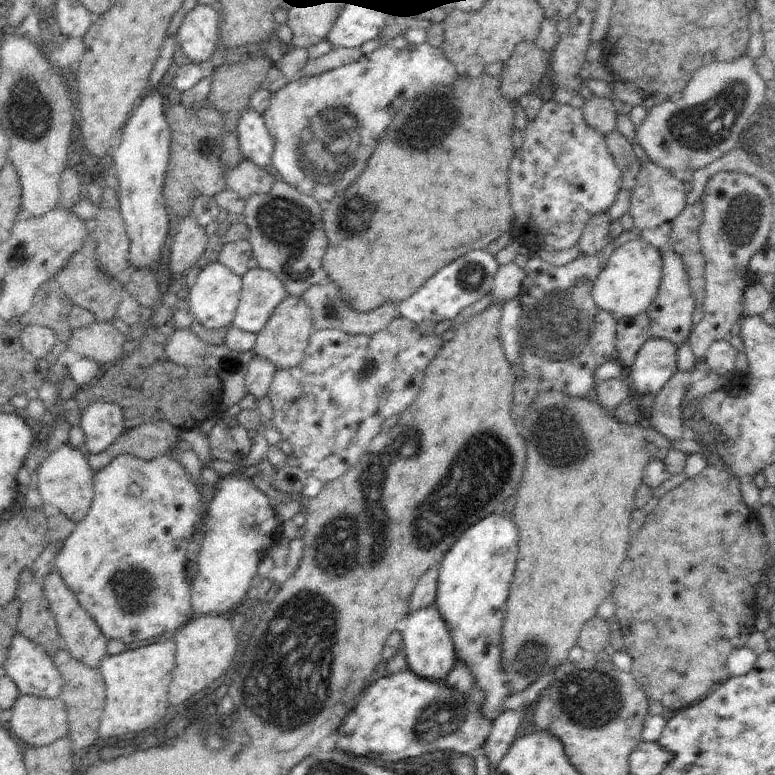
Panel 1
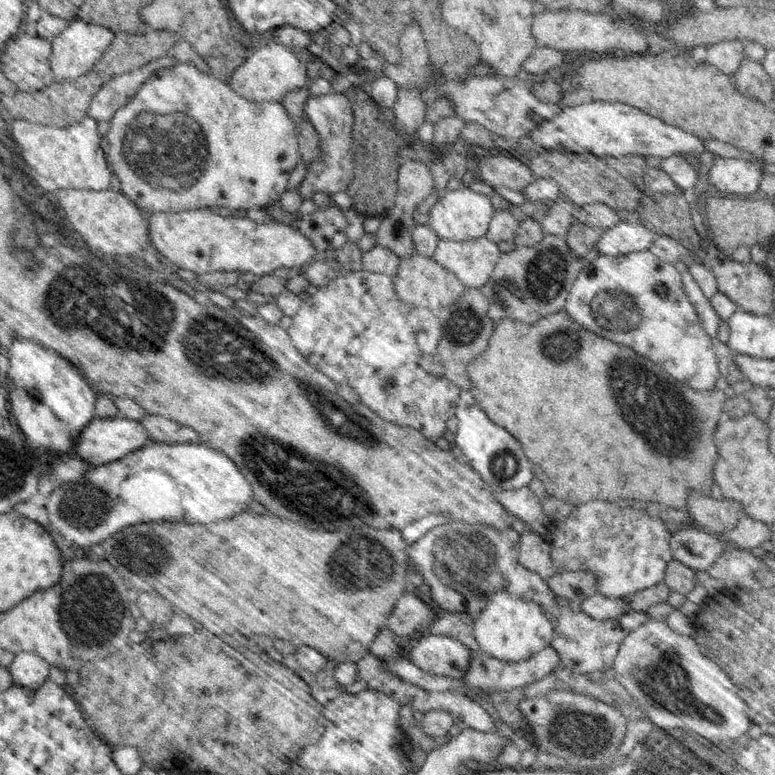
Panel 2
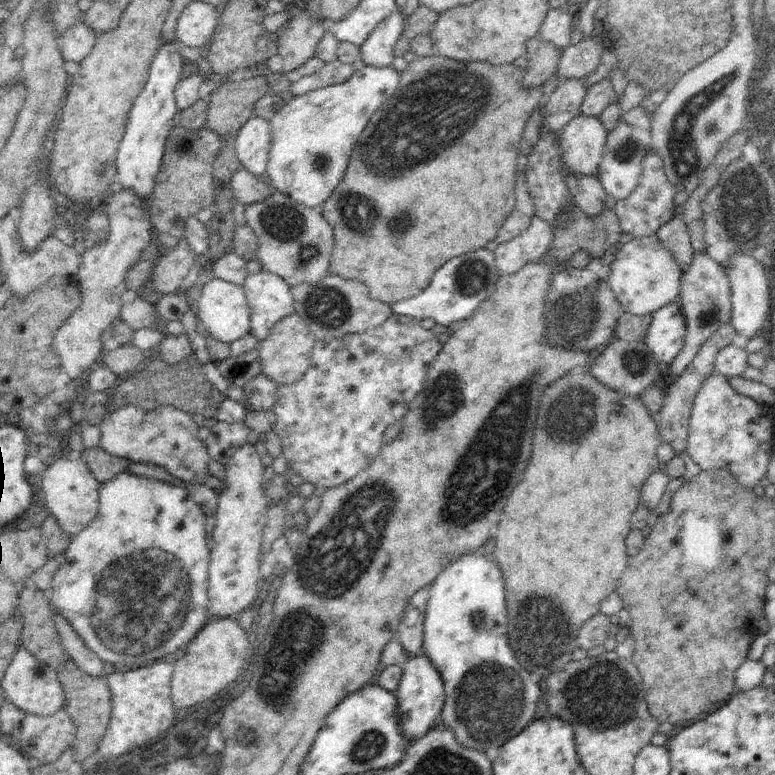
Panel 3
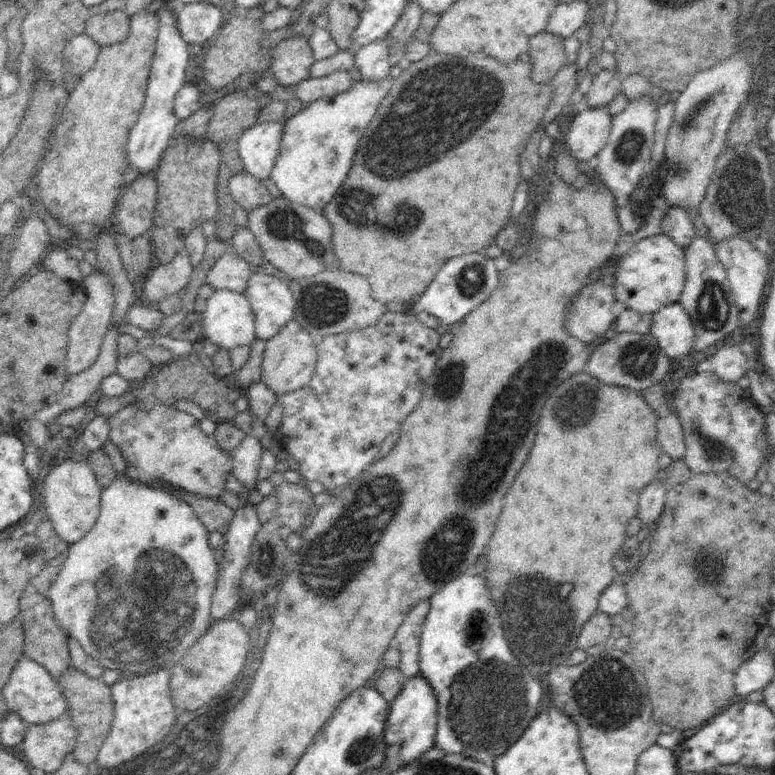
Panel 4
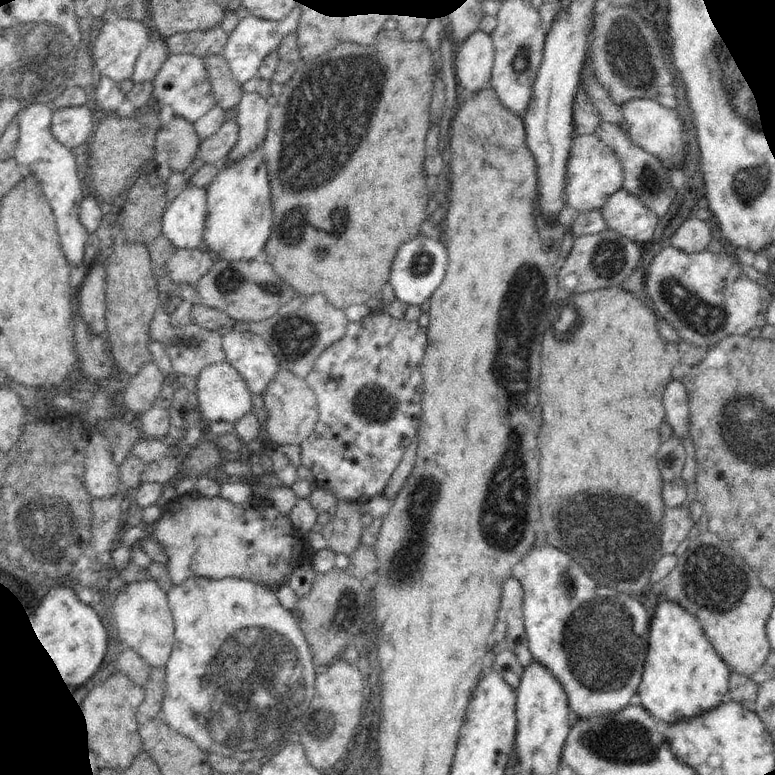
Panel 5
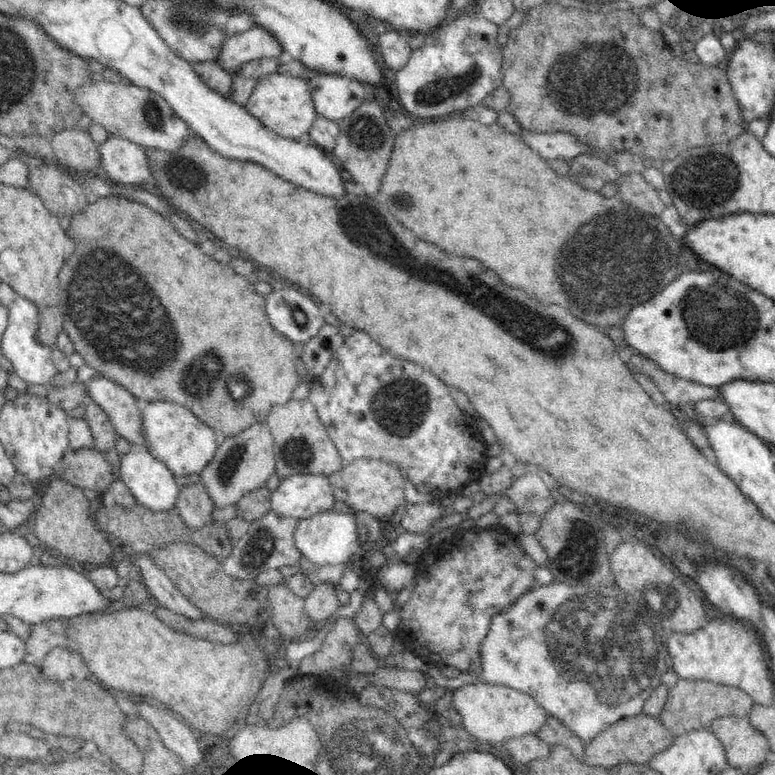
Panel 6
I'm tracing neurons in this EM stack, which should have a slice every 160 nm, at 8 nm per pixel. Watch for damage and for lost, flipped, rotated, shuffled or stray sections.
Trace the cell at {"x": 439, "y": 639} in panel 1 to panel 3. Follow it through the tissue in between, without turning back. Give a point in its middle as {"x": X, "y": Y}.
{"x": 421, "y": 695}

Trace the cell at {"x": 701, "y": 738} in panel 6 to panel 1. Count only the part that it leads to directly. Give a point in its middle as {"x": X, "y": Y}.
{"x": 35, "y": 672}

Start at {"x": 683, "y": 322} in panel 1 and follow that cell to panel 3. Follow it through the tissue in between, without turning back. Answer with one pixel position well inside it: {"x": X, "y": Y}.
{"x": 674, "y": 236}

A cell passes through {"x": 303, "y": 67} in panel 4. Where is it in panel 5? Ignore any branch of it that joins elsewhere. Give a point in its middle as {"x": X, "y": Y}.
{"x": 183, "y": 141}

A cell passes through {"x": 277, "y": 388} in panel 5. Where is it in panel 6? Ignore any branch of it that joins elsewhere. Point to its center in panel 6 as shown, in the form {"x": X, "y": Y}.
{"x": 373, "y": 485}

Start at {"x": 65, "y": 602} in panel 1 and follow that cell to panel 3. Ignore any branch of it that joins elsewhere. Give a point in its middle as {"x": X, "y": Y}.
{"x": 75, "y": 647}

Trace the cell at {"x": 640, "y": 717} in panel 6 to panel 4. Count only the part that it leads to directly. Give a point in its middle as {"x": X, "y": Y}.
{"x": 44, "y": 642}

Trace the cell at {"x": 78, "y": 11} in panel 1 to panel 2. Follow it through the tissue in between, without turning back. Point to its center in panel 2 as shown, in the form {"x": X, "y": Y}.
{"x": 726, "y": 57}

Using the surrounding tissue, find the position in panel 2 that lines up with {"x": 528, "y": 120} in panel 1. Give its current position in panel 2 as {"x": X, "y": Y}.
{"x": 663, "y": 512}

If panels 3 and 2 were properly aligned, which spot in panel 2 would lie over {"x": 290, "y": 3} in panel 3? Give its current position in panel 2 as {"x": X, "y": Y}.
{"x": 766, "y": 268}

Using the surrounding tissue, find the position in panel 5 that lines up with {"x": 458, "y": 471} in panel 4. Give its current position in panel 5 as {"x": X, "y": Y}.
{"x": 485, "y": 436}

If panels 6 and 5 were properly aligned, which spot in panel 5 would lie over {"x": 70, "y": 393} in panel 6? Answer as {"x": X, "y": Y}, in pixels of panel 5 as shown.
{"x": 240, "y": 107}

